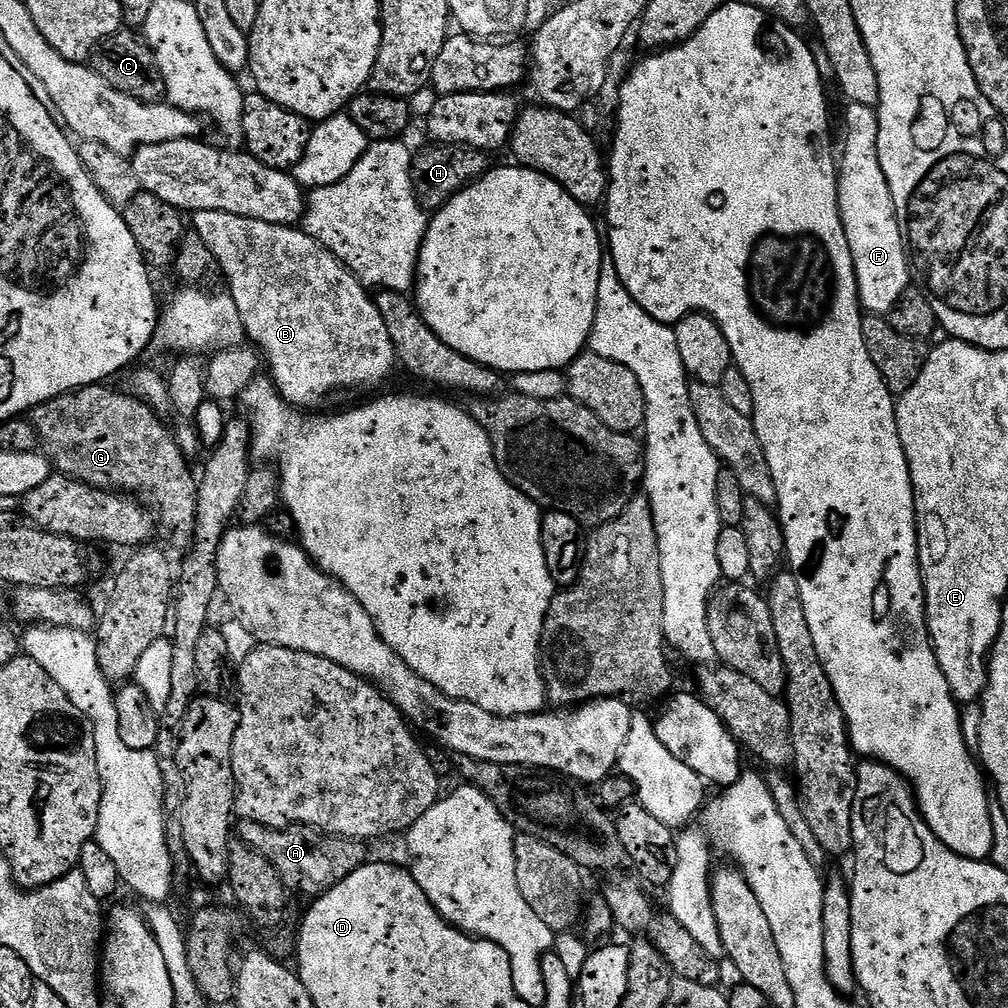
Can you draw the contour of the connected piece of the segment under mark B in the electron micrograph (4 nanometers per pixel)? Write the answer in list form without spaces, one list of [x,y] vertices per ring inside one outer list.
[[[222,210],[195,213],[190,224],[202,242],[210,246],[226,280],[228,276],[226,288],[234,298],[234,306],[238,306],[245,337],[253,340],[251,343],[262,353],[266,368],[272,371],[272,383],[289,405],[308,410],[311,404],[326,399],[331,392],[376,388],[391,374],[392,367],[397,367],[390,330],[386,330],[386,322],[382,322],[382,314],[369,289],[333,252],[323,248],[307,232],[296,226],[258,222]]]

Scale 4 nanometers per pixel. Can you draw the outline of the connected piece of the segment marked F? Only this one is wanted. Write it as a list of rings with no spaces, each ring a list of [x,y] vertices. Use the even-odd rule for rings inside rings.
[[[848,104],[845,109],[848,137],[844,140],[844,153],[838,156],[840,217],[854,258],[861,309],[868,314],[887,314],[910,287],[908,250],[896,221],[894,198],[878,158],[880,118],[877,109],[861,104]]]

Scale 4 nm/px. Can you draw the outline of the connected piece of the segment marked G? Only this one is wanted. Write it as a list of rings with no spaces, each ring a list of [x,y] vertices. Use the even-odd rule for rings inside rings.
[[[107,383],[91,384],[85,388],[75,388],[72,392],[67,392],[61,396],[55,396],[52,400],[48,400],[45,404],[40,404],[37,408],[32,409],[30,419],[36,428],[36,432],[40,435],[40,448],[43,455],[52,461],[53,469],[61,476],[69,476],[72,480],[77,480],[83,484],[89,484],[92,488],[102,488],[105,492],[122,492],[131,494],[140,501],[141,504],[147,506],[154,513],[159,527],[164,528],[172,535],[172,544],[176,548],[191,549],[192,542],[196,538],[196,515],[198,514],[198,476],[192,473],[189,457],[185,456],[184,451],[178,446],[173,429],[167,428],[160,421],[161,413],[152,405],[146,403],[145,400],[138,399],[131,391],[119,392],[116,388],[108,388]]]

